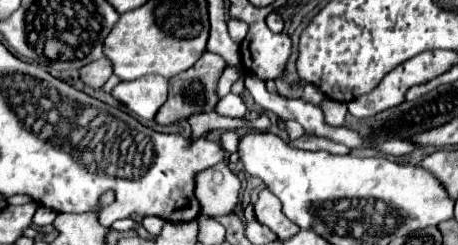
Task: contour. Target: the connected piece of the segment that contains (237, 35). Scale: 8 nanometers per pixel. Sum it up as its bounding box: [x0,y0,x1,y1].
[229,19,247,43]

